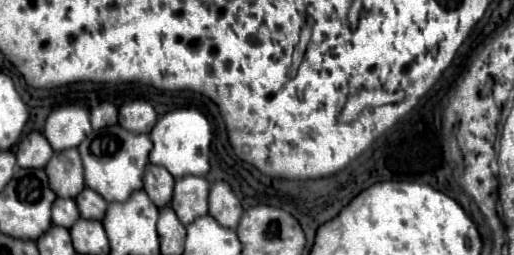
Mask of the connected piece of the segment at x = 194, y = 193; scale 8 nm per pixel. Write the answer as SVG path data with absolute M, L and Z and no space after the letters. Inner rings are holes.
M205 177L177 179L175 197L171 201L171 207L175 209L183 225L189 225L191 221L207 213L207 195L209 195L209 183L205 181Z

